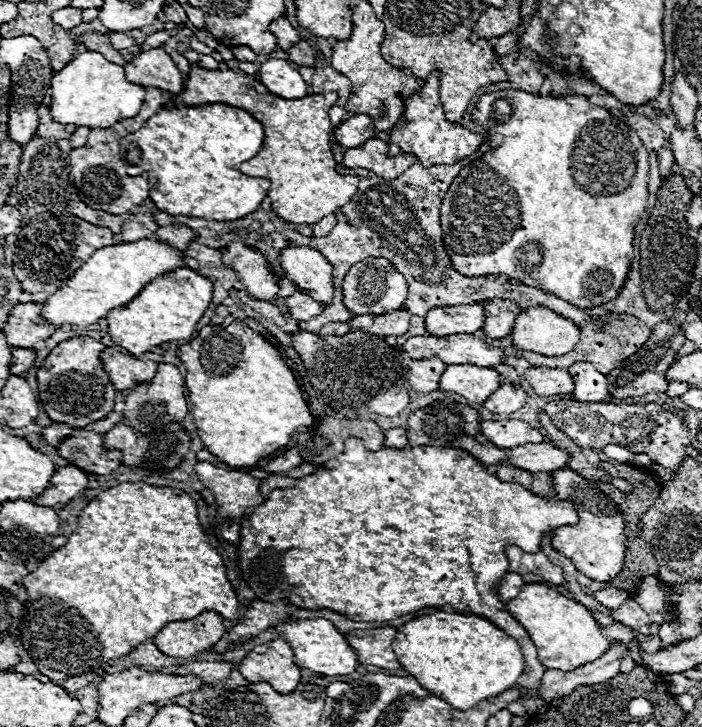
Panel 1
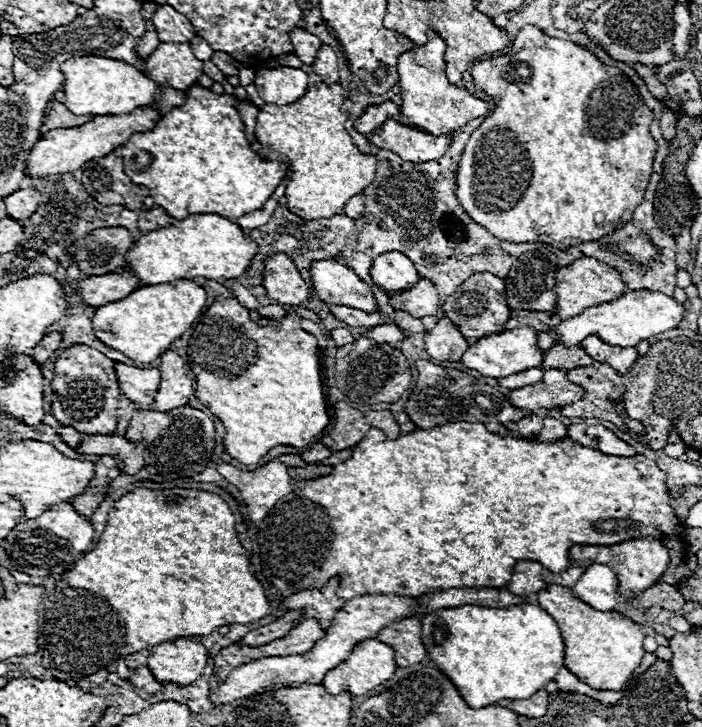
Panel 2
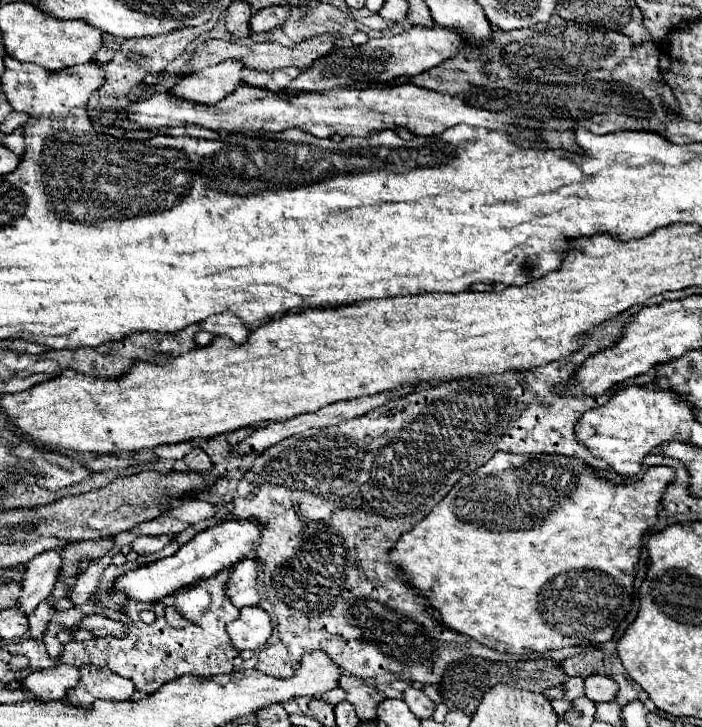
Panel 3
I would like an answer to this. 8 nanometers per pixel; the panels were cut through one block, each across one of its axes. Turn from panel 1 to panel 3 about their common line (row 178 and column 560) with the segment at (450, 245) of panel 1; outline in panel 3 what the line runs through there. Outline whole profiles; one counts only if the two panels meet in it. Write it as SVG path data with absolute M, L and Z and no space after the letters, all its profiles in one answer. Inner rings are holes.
M496 452L484 466L474 470L472 474L466 474L458 480L458 484L446 494L446 498L410 532L406 532L396 548L390 552L390 560L396 562L404 574L410 576L410 584L428 598L430 606L440 610L444 618L444 626L466 634L474 638L476 642L482 642L484 646L498 650L498 652L510 652L510 654L524 654L524 652L546 652L552 648L564 648L564 646L580 646L584 644L600 644L612 640L618 624L626 618L630 612L630 590L634 586L634 566L640 560L642 554L642 536L658 524L658 506L662 502L664 490L670 484L670 478L674 478L674 468L668 466L652 466L644 474L642 480L632 484L614 484L606 478L600 478L586 462L580 462L572 456L562 454L538 454L538 456L518 456L510 452Z

